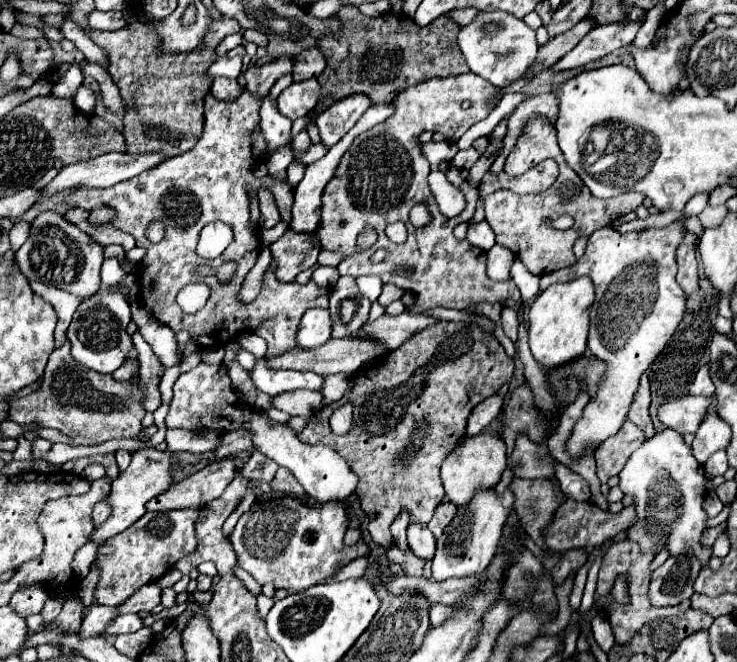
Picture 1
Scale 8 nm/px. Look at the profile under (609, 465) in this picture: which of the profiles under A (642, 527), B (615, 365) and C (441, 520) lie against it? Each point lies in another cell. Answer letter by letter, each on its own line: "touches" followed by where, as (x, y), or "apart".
A: touches (629, 456)
B: touches (613, 435)
C: apart

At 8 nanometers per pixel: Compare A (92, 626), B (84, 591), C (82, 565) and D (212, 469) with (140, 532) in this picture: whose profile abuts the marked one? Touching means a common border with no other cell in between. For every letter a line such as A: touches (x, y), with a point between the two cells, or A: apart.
A: touches (106, 605)
B: touches (97, 581)
C: touches (95, 554)
D: touches (172, 508)

